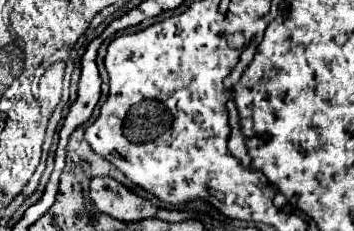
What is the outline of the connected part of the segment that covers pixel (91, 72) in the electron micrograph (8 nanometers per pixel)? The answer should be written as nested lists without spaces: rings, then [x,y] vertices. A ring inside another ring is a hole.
[[[95,38],[83,58],[81,58],[81,80],[79,80],[79,92],[77,92],[77,100],[75,104],[71,106],[69,114],[83,114],[87,118],[83,118],[83,122],[89,120],[95,104],[99,102],[99,96],[101,96],[101,76],[99,76],[99,70],[97,70],[97,64],[95,64],[95,58],[97,58],[97,50],[101,46],[101,38]]]

